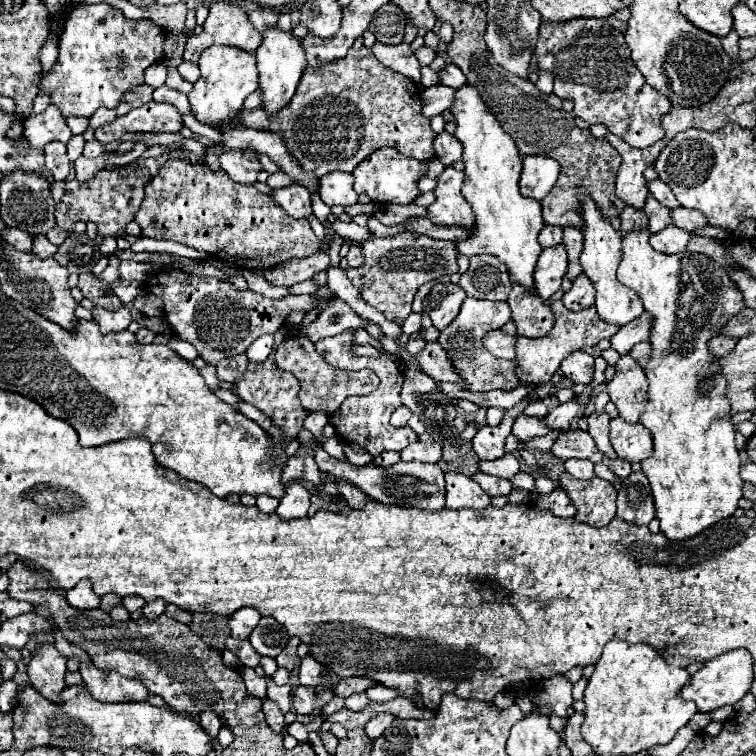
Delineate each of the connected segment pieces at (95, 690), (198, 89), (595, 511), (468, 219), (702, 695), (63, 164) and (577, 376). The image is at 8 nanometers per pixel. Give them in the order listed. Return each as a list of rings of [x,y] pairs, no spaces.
[[[81,664],[79,672],[87,692],[99,702],[143,702],[149,696],[141,682],[123,678],[117,672],[103,672],[95,664]]]
[[[211,46],[203,50],[199,60],[201,78],[193,84],[193,90],[187,94],[191,112],[195,120],[219,130],[219,124],[227,124],[231,116],[237,116],[245,98],[257,90],[257,68],[255,56],[229,46]]]
[[[565,472],[561,474],[559,484],[577,510],[573,516],[575,520],[585,522],[593,528],[601,528],[615,516],[617,492],[611,482],[601,478],[577,480]]]
[[[447,166],[445,172],[437,178],[437,186],[433,190],[435,202],[427,206],[427,218],[437,226],[459,226],[465,230],[473,228],[475,214],[467,200],[461,194],[463,172]]]
[[[737,648],[705,662],[703,668],[697,674],[693,674],[691,680],[685,684],[681,696],[685,700],[693,700],[699,712],[709,712],[739,702],[751,690],[751,684],[753,684],[753,656],[745,648]]]
[[[51,142],[51,144],[47,144],[47,148],[43,148],[43,152],[45,152],[47,170],[53,174],[53,180],[55,182],[67,180],[69,170],[71,170],[71,162],[67,158],[65,146],[61,142]]]
[[[577,350],[561,362],[561,372],[575,384],[591,384],[595,372],[595,360],[591,354]]]

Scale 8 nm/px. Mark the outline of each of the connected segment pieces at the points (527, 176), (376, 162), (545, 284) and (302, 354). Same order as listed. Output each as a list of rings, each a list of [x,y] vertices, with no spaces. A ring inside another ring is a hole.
[[[523,156],[523,170],[519,188],[523,196],[543,200],[555,186],[559,176],[559,164],[547,156]]]
[[[379,148],[367,160],[363,160],[355,170],[355,192],[369,194],[373,202],[381,204],[409,204],[417,194],[417,180],[425,174],[425,164],[415,158],[401,156],[395,148]]]
[[[557,244],[555,248],[545,248],[537,260],[533,276],[537,296],[543,300],[551,298],[561,288],[565,272],[567,272],[567,250],[563,248],[563,244]]]
[[[293,336],[287,338],[279,344],[277,352],[275,352],[275,364],[279,370],[283,372],[291,372],[299,384],[299,402],[303,404],[303,408],[307,412],[335,412],[341,402],[351,396],[351,394],[371,394],[373,386],[379,386],[379,378],[375,372],[371,370],[359,370],[359,372],[345,372],[345,370],[337,370],[333,366],[329,366],[315,350],[315,344],[309,338],[303,336]]]

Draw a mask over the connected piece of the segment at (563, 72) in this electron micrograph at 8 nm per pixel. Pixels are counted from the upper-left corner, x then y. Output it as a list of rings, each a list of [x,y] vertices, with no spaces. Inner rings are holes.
[[[575,18],[569,22],[561,24],[541,24],[539,28],[539,38],[535,46],[535,58],[537,58],[537,68],[551,72],[555,78],[555,94],[561,100],[571,100],[575,104],[575,114],[583,118],[589,124],[603,124],[625,140],[627,144],[635,148],[645,148],[655,144],[657,140],[663,138],[663,128],[659,124],[659,118],[669,112],[671,102],[655,92],[645,80],[643,74],[635,68],[629,48],[623,40],[623,34],[611,26],[609,20],[597,20],[597,18]]]

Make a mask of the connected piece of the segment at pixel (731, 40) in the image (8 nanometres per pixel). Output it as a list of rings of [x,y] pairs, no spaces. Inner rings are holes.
[[[731,30],[727,36],[723,36],[723,38],[721,38],[723,50],[725,50],[733,60],[737,60],[737,40],[739,40],[739,36],[737,36],[737,32],[735,32],[735,30]]]

